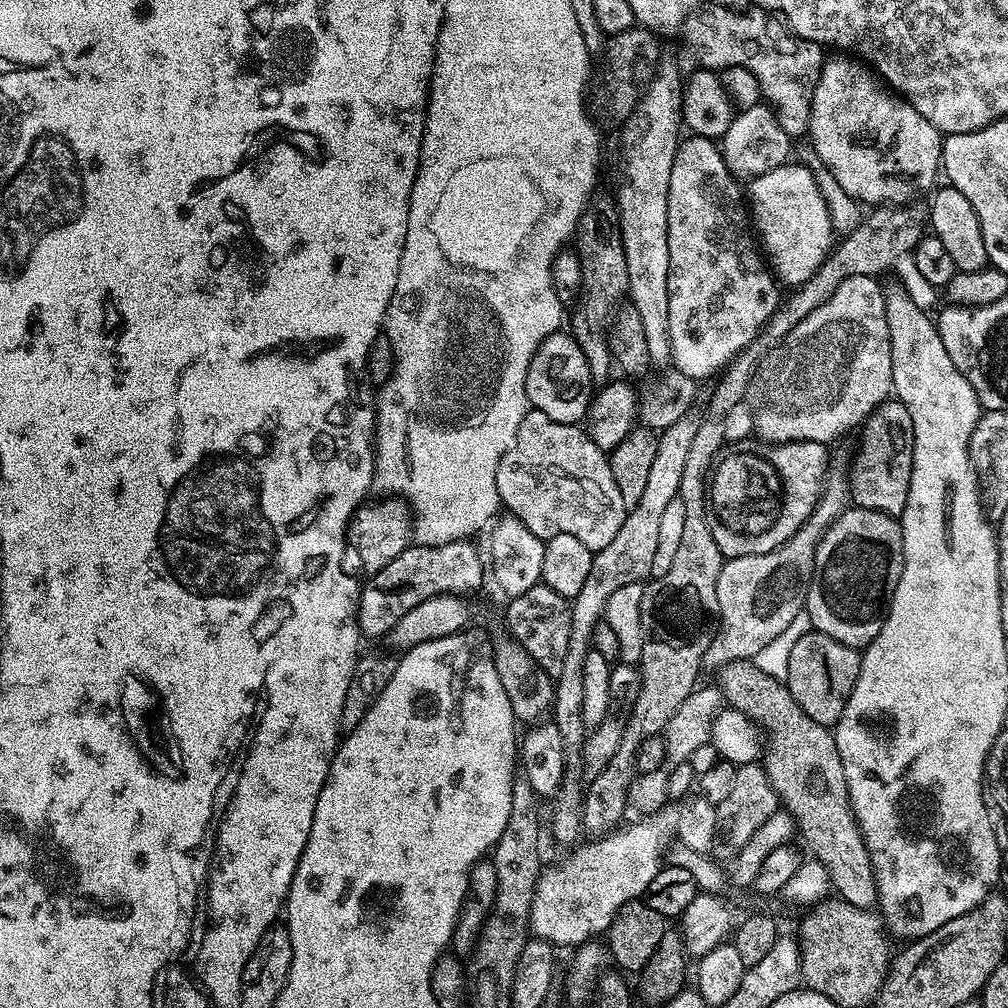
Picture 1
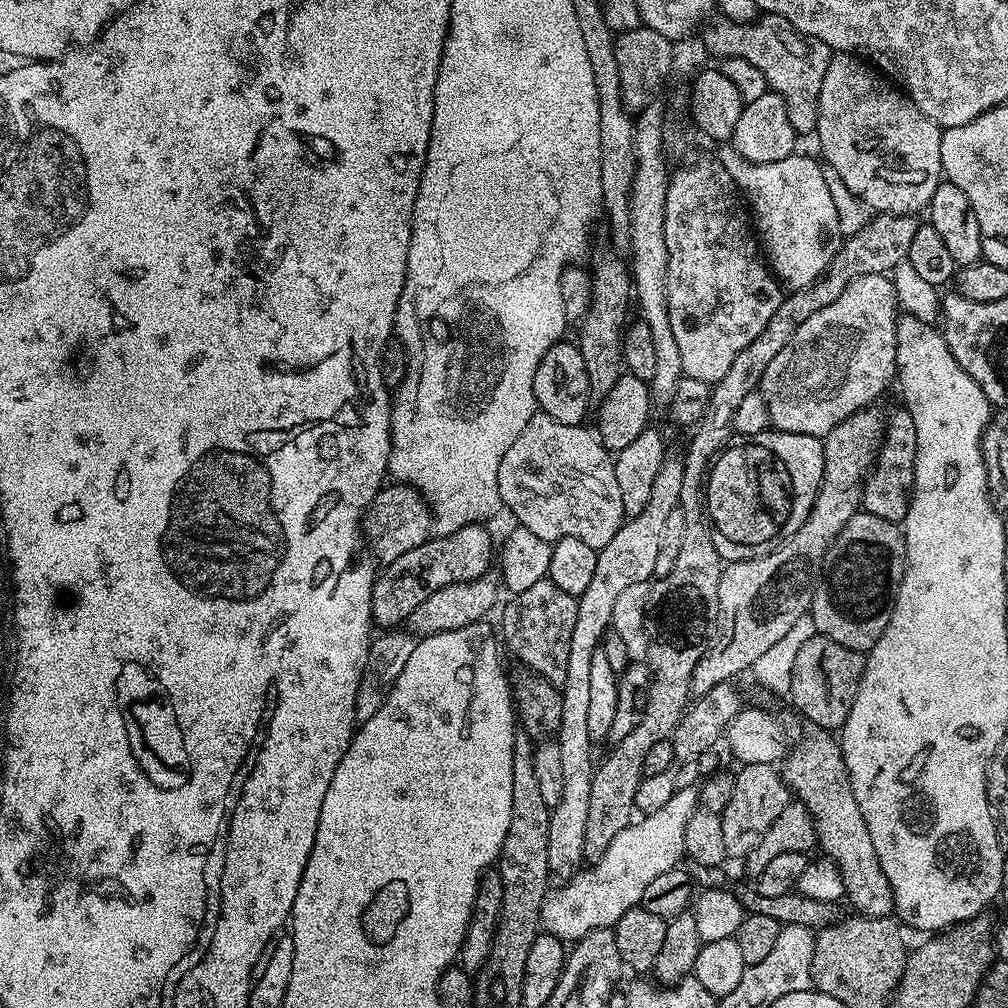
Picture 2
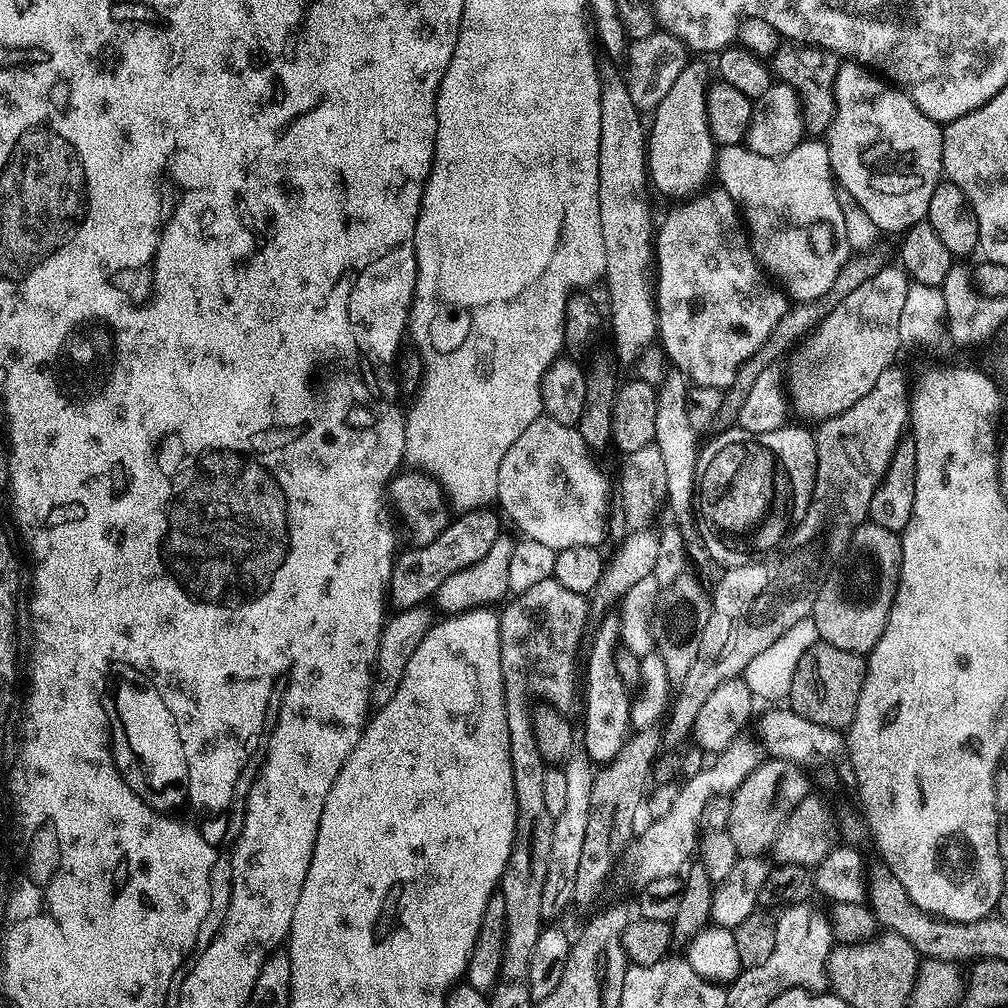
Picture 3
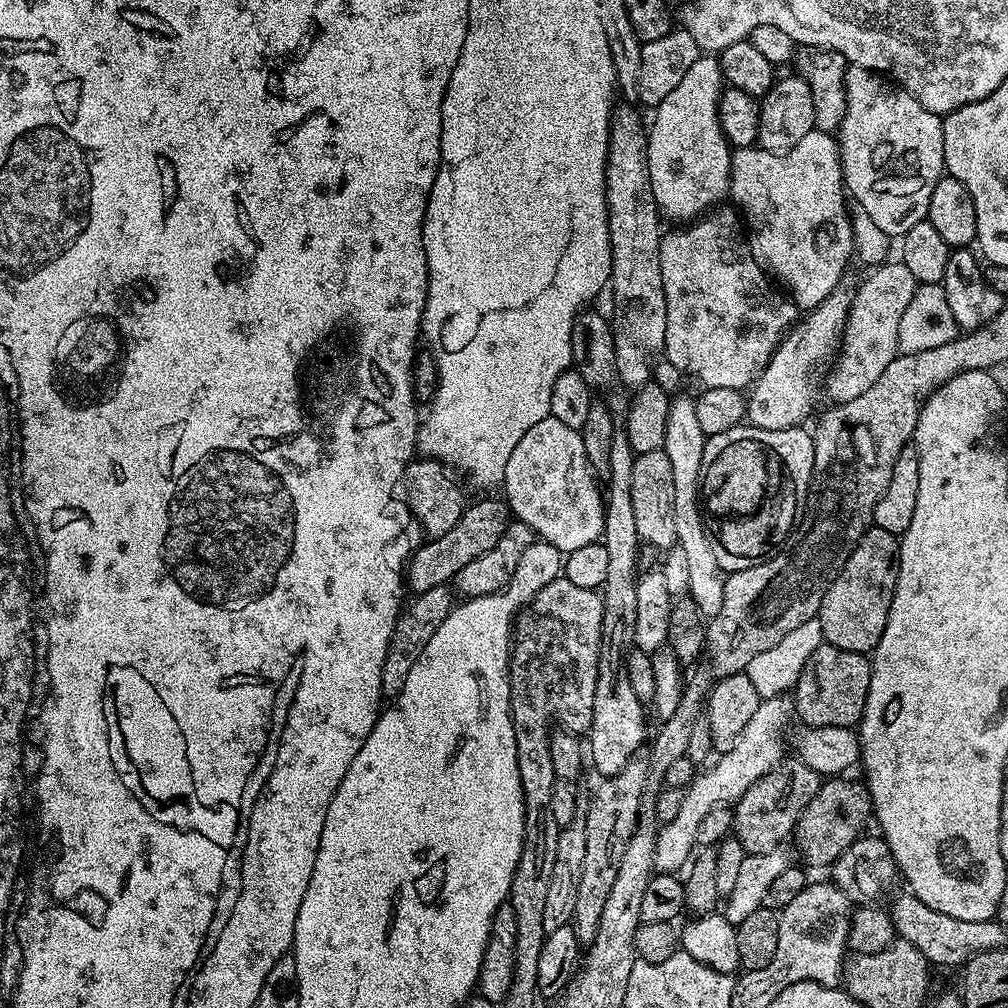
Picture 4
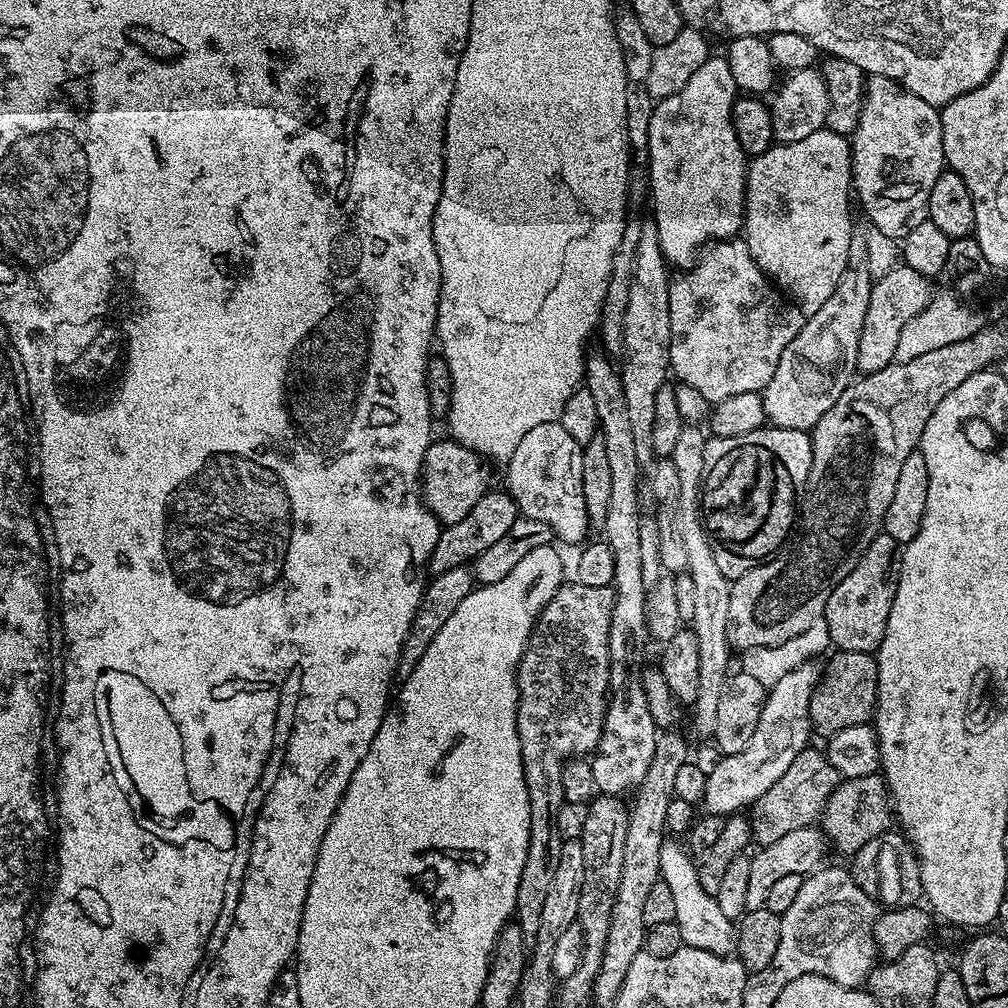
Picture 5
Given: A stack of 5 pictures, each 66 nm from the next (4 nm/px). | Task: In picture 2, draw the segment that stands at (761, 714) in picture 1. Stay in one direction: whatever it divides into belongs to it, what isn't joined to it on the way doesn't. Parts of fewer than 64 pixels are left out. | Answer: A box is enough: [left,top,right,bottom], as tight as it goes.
[782,730,894,916]

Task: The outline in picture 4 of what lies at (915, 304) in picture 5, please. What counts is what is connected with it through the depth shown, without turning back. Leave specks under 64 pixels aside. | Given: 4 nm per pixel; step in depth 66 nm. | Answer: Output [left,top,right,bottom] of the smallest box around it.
[828,262,918,405]

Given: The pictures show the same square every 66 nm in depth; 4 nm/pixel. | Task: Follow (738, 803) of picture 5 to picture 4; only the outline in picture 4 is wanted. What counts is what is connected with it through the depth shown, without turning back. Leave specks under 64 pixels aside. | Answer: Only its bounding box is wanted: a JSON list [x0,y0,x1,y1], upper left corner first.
[654,695,794,874]

